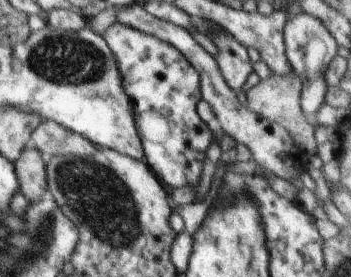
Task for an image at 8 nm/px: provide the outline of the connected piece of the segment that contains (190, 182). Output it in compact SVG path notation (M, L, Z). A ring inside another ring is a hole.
M114 22L106 30L103 38L114 54L118 71L122 76L122 87L129 95L134 108L136 129L145 151L144 162L164 186L173 189L197 186L202 175L206 150L215 136L196 112L198 102L202 101L198 71L194 70L192 64L182 56L182 52L178 52L172 44L135 30L122 22Z

